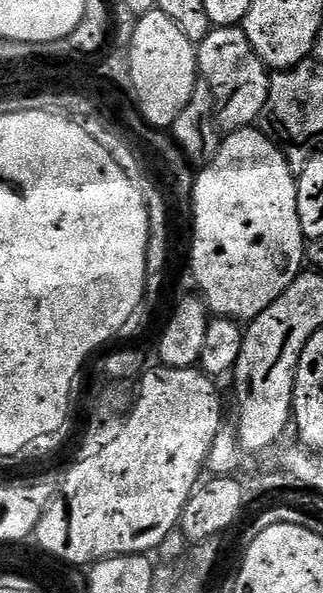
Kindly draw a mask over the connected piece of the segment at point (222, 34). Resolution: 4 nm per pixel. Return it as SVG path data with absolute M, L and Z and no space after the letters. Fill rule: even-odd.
M215 27L212 28L205 39L198 42L197 56L199 58L199 72L202 80L209 83L213 91L213 103L215 104L215 123L224 134L236 133L239 129L254 126L258 122L261 111L265 107L265 99L269 99L269 76L268 66L253 51L249 39L242 27Z

